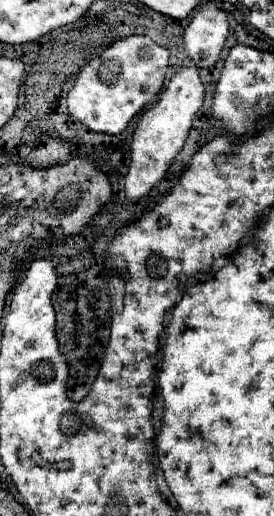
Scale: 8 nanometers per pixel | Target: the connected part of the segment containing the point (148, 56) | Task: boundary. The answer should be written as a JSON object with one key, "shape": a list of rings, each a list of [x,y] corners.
{"shape":[[[132,35],[132,37],[116,39],[110,47],[102,51],[100,57],[92,59],[88,65],[82,67],[72,91],[68,93],[68,111],[90,131],[118,135],[120,131],[126,129],[126,125],[134,119],[134,115],[138,115],[148,103],[156,101],[156,95],[164,85],[166,69],[168,69],[168,49],[156,45],[150,37]]]}

